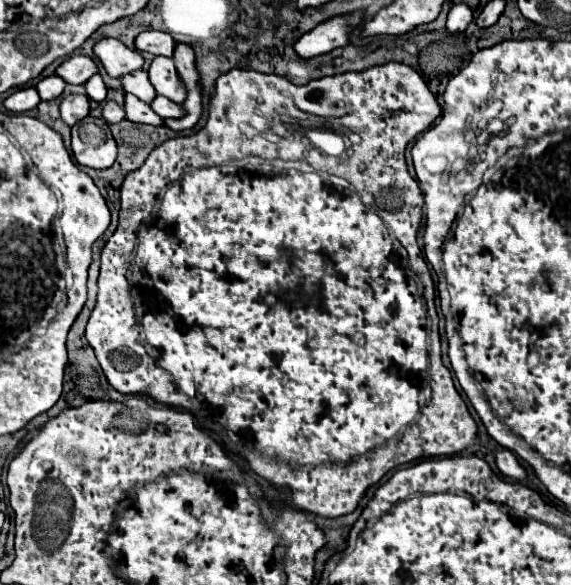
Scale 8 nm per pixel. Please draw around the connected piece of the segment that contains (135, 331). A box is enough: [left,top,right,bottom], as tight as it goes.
[86,61,478,517]

